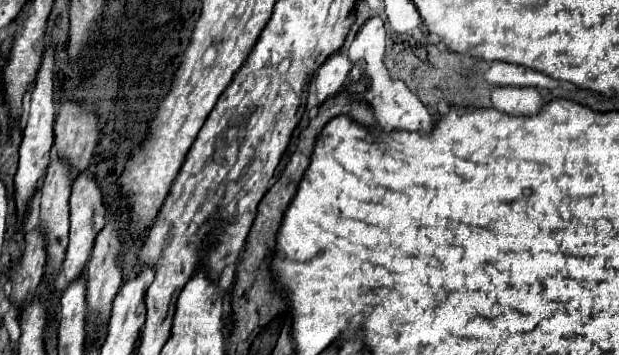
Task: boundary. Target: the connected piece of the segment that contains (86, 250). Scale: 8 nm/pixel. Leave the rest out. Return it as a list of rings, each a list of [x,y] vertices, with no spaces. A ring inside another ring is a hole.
[[[87,172],[79,174],[75,180],[73,180],[73,192],[71,192],[71,200],[69,200],[69,206],[71,206],[71,218],[69,218],[69,248],[67,248],[67,254],[65,254],[65,260],[63,260],[63,274],[67,278],[67,284],[75,282],[79,276],[83,276],[85,272],[85,266],[89,262],[89,256],[91,256],[91,248],[93,248],[93,242],[95,242],[95,236],[103,230],[105,226],[105,206],[101,202],[101,190],[97,188],[95,184],[95,178],[89,176]]]

